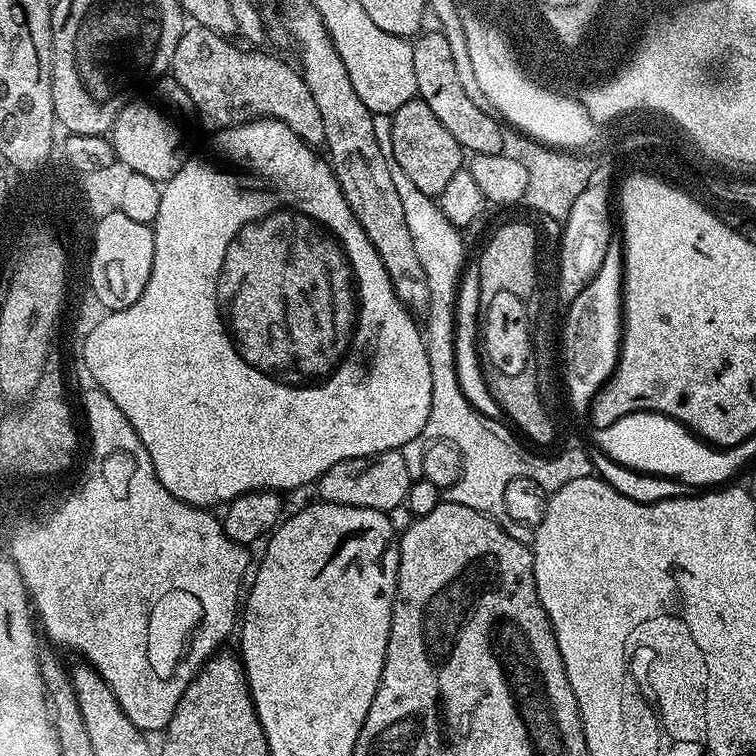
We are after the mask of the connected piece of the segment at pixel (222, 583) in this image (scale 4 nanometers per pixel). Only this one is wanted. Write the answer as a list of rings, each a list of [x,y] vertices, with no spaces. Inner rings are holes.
[[[99,390],[91,391],[92,392],[88,392],[84,396],[84,412],[86,415],[88,415],[88,428],[90,431],[92,431],[92,473],[89,474],[88,481],[86,481],[85,484],[82,485],[81,488],[78,489],[77,492],[74,493],[73,496],[70,497],[64,505],[61,503],[59,507],[55,509],[51,515],[51,521],[49,523],[40,524],[40,527],[35,527],[34,530],[29,530],[22,534],[20,538],[18,538],[18,542],[15,543],[16,559],[20,561],[19,569],[23,569],[22,578],[25,579],[25,585],[28,588],[30,603],[34,609],[35,615],[38,617],[39,623],[42,625],[43,635],[45,632],[45,634],[49,636],[45,637],[47,637],[47,639],[51,641],[53,645],[59,646],[61,649],[77,648],[77,650],[85,656],[83,659],[87,661],[89,665],[95,668],[96,672],[107,682],[110,690],[113,691],[115,698],[121,704],[121,708],[125,712],[126,716],[128,716],[130,722],[132,722],[134,726],[140,728],[141,731],[145,734],[152,734],[152,732],[156,731],[159,733],[161,730],[167,729],[170,718],[174,714],[174,710],[178,706],[178,702],[182,698],[182,694],[186,690],[186,686],[190,686],[192,679],[194,679],[194,677],[199,674],[201,666],[204,665],[204,663],[209,660],[211,656],[215,656],[217,652],[221,651],[223,644],[220,643],[222,643],[223,640],[231,634],[231,632],[233,635],[234,629],[237,627],[238,609],[242,604],[242,588],[240,592],[240,583],[243,582],[244,575],[246,575],[245,580],[249,575],[249,549],[245,547],[245,545],[234,542],[230,537],[228,537],[228,535],[224,533],[223,523],[221,523],[217,517],[215,520],[215,518],[212,517],[213,513],[209,511],[209,509],[196,508],[192,504],[187,504],[178,498],[174,498],[174,494],[170,494],[170,490],[166,490],[166,486],[162,486],[162,482],[158,482],[158,474],[154,470],[154,462],[150,462],[150,454],[146,454],[146,446],[142,446],[142,438],[138,438],[138,434],[134,430],[134,426],[130,426],[130,422],[126,418],[126,414],[122,414],[122,410],[118,410],[118,406],[114,406],[114,402],[111,398],[108,397],[106,393]]]

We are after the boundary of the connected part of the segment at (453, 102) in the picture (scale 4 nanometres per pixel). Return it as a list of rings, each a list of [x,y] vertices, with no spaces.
[[[444,31],[436,34],[420,32],[411,43],[414,56],[414,75],[417,79],[416,96],[422,102],[426,102],[426,106],[430,106],[430,111],[437,116],[438,122],[442,122],[442,126],[446,126],[446,130],[450,130],[450,134],[454,134],[457,142],[476,144],[476,136],[468,136],[468,128],[472,128],[474,120],[460,106],[464,106],[474,118],[476,118],[479,108],[470,100],[465,87],[462,86],[461,79],[458,78],[453,51],[446,34]]]

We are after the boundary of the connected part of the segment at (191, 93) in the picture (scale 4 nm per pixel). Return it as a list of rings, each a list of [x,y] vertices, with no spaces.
[[[189,27],[182,34],[178,46],[174,50],[174,58],[170,69],[171,79],[190,98],[195,119],[200,119],[213,133],[223,132],[226,128],[236,128],[239,124],[247,124],[250,120],[282,120],[310,145],[320,146],[324,143],[326,129],[322,127],[322,114],[318,114],[318,106],[314,103],[314,94],[306,86],[303,75],[295,67],[283,64],[268,50],[247,50],[243,52],[229,37],[201,28]]]

